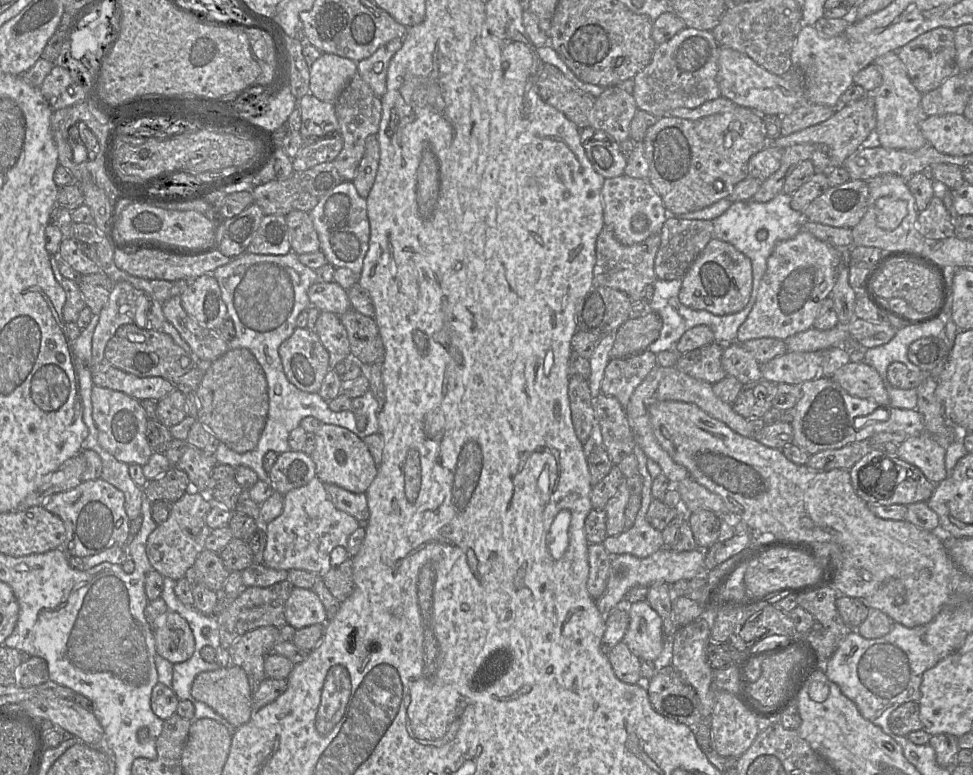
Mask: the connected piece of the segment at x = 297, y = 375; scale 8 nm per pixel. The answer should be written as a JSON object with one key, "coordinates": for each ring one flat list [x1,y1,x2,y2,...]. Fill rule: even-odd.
{"coordinates":[[296,327,292,335,279,346,279,355,288,380,306,392,318,392,330,370,329,353,314,330]]}

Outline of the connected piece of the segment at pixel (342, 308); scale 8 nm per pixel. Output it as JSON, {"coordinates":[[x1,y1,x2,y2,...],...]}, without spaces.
{"coordinates":[[316,282,308,289,310,304,320,311,344,314,351,308,347,290,332,282]]}

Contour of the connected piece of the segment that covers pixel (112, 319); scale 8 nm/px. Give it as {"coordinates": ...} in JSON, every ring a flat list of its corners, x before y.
{"coordinates":[[128,282,115,283,107,303,99,313,99,321,93,333,91,366,104,361,106,344,121,325,134,324,142,329,162,330,165,321,162,303]]}

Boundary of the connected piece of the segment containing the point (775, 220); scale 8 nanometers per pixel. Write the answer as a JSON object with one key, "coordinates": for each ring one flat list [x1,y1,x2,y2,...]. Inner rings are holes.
{"coordinates":[[785,193,778,194,769,202,761,203,753,200,733,202,730,208,721,216,712,220,714,239,722,240,733,245,738,251,748,257,752,263,753,286,751,296,756,296,763,278,767,260,773,253,777,243,794,238,801,230,803,212,791,208,791,196],[759,230,766,230,768,236,760,241,757,238]]}

